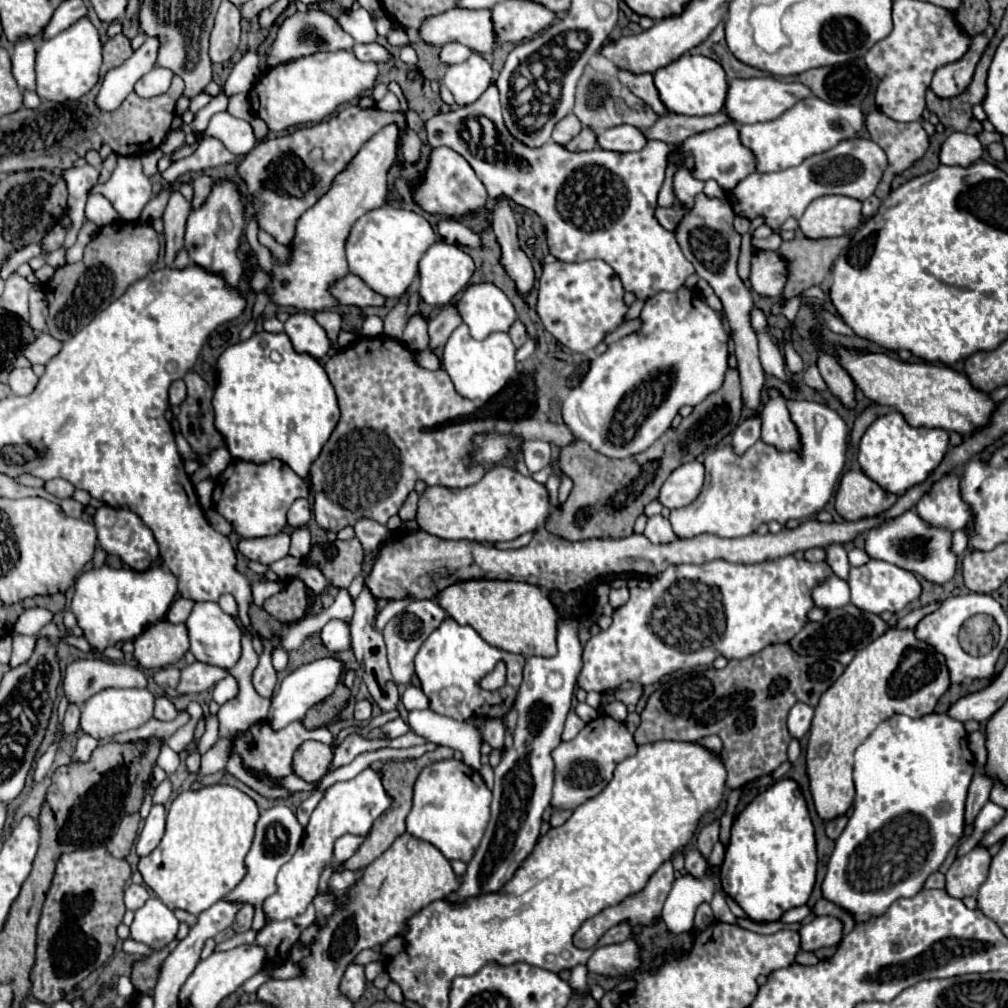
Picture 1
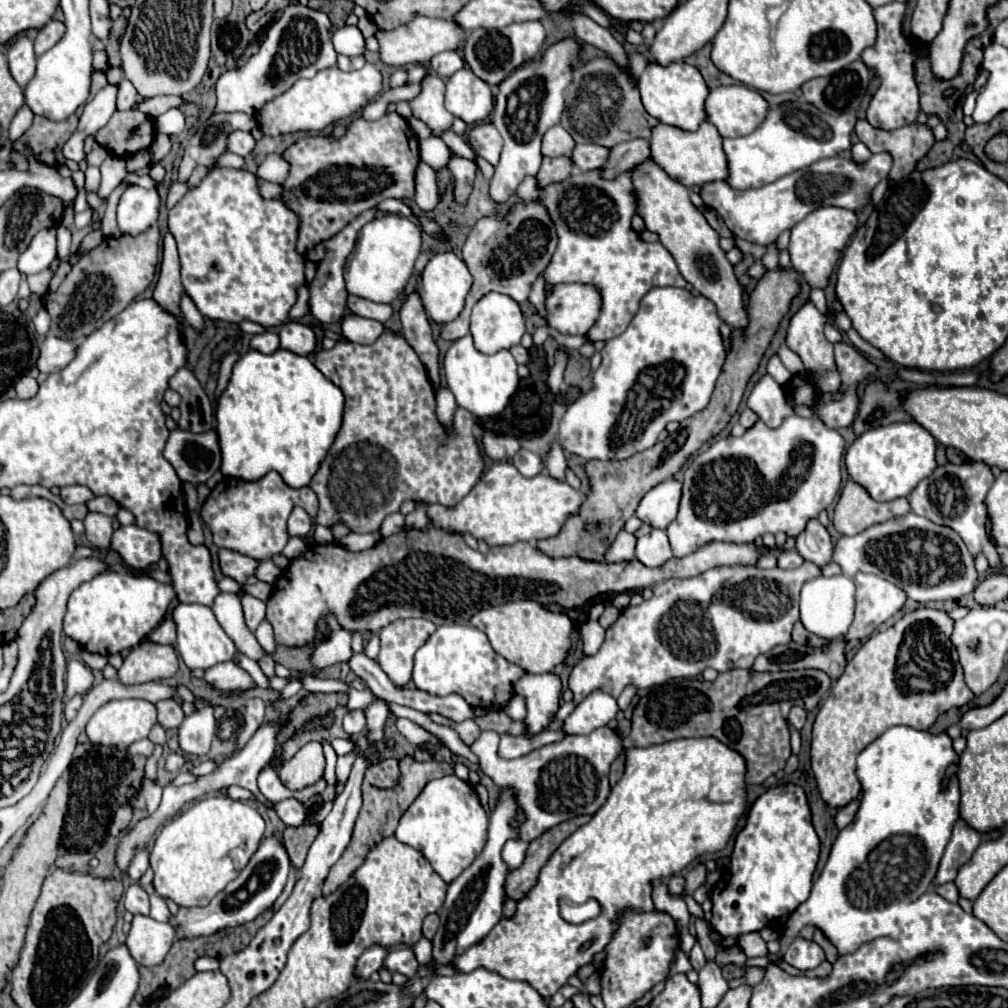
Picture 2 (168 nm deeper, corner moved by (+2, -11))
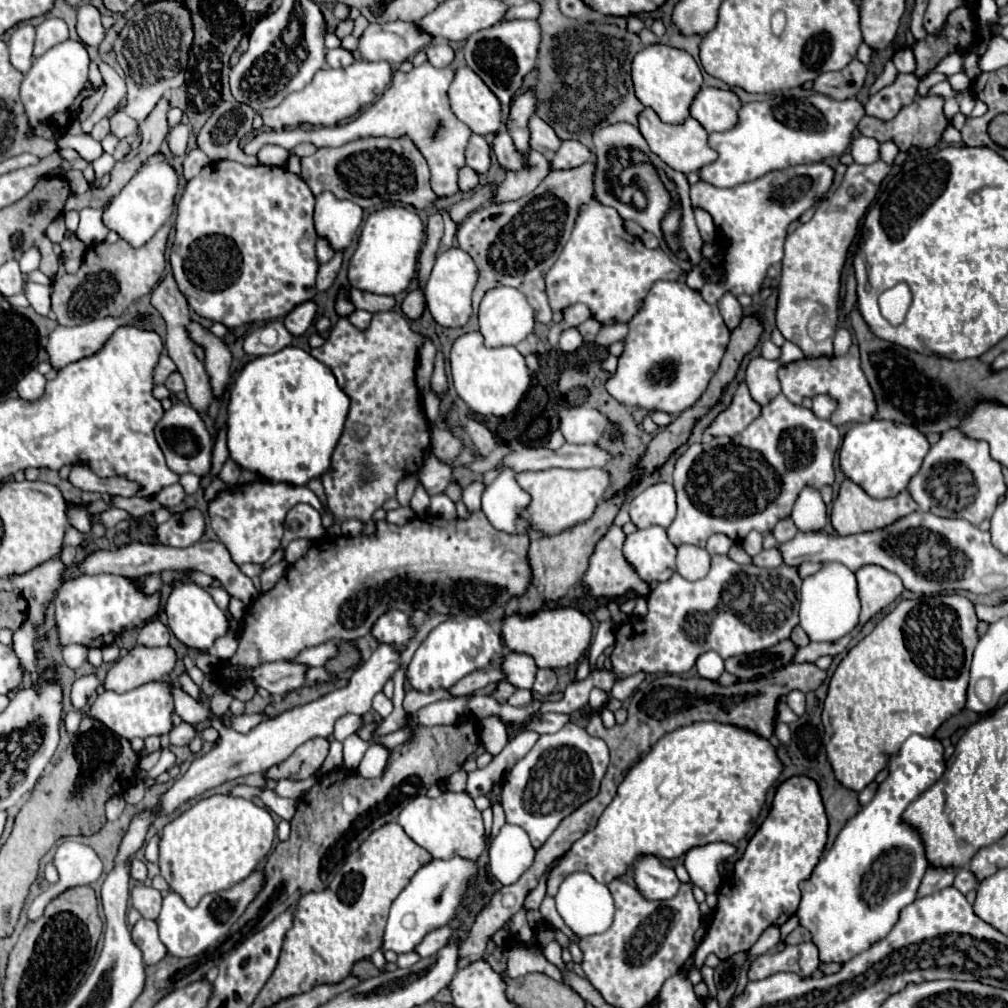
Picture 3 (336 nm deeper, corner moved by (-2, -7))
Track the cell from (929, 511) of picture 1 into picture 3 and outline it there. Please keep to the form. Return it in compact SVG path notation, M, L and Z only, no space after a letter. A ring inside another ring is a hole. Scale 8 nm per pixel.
M951 429L945 431L939 443L929 449L907 491L921 511L929 511L939 517L961 517L973 525L979 525L993 515L999 497L1005 495L1005 481L1001 465L989 455L987 443L967 439L965 435L959 435L957 429Z

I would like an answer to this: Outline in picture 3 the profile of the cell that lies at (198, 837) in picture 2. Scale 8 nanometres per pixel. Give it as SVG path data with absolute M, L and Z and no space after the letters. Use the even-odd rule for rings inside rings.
M213 795L197 801L165 825L159 837L159 867L163 879L189 907L197 907L203 895L233 887L265 859L273 845L275 823L267 809L249 799Z

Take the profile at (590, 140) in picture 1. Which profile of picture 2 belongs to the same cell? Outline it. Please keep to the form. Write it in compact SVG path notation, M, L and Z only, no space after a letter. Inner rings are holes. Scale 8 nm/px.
M543 157L541 169L537 173L539 187L547 187L551 183L559 183L567 179L571 173L571 161L567 157Z

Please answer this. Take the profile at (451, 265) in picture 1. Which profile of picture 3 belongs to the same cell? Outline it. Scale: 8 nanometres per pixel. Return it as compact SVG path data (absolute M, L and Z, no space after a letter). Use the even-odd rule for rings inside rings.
M451 247L449 251L443 251L437 255L437 261L433 265L431 277L425 287L427 297L427 309L431 311L433 319L443 327L463 327L471 317L471 293L477 283L477 267L473 259L463 251Z

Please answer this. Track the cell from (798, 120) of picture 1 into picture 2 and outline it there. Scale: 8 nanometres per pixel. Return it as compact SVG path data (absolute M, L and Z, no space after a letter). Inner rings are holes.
M805 99L771 103L763 123L751 133L735 139L723 139L723 151L727 155L727 183L735 189L757 189L775 179L809 167L811 163L835 157L851 147L851 133L857 117L847 115L823 115L817 107L811 107Z

